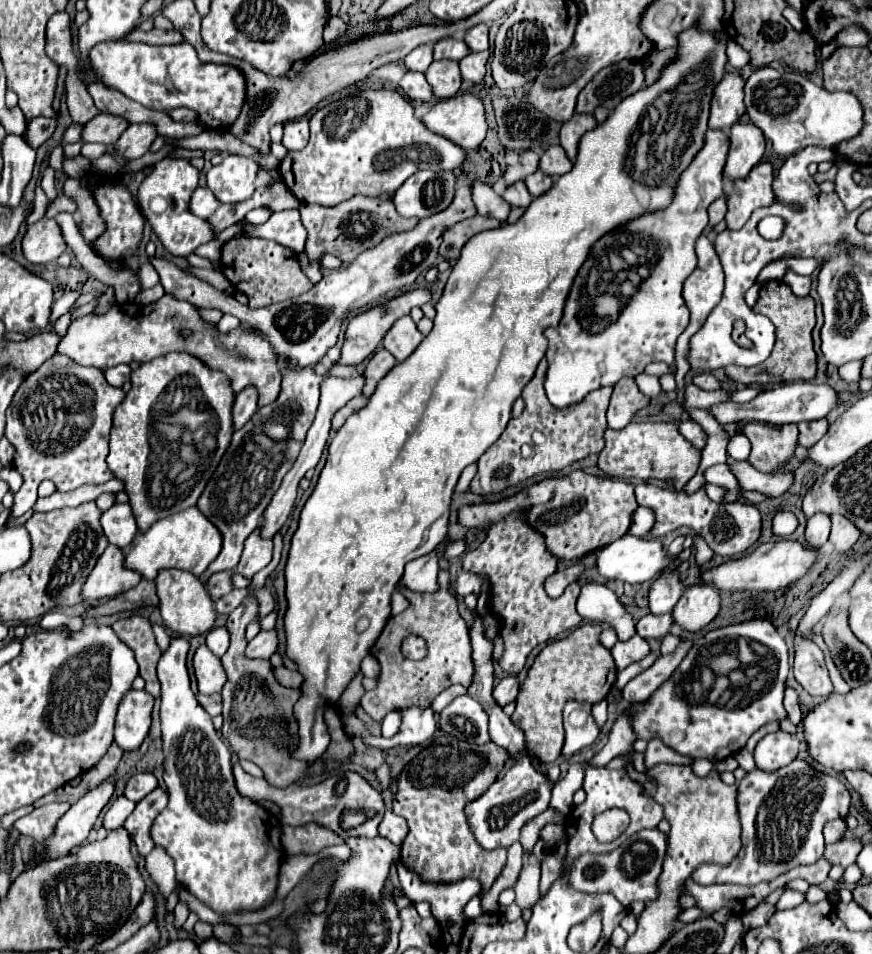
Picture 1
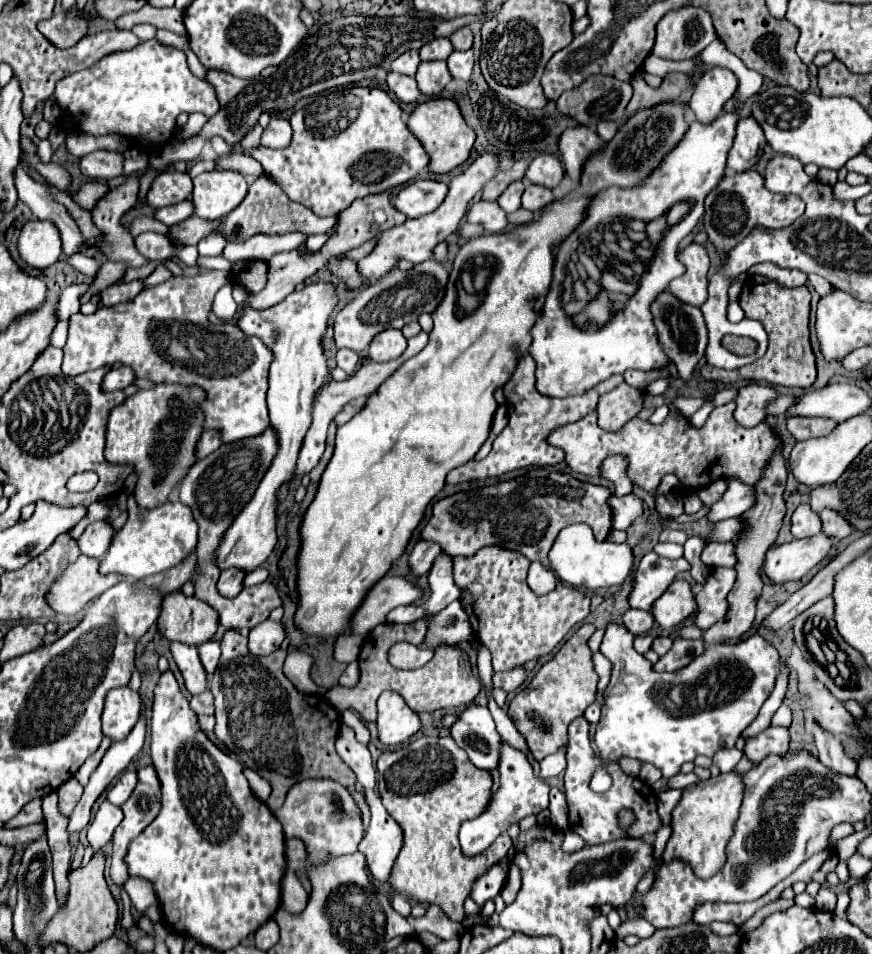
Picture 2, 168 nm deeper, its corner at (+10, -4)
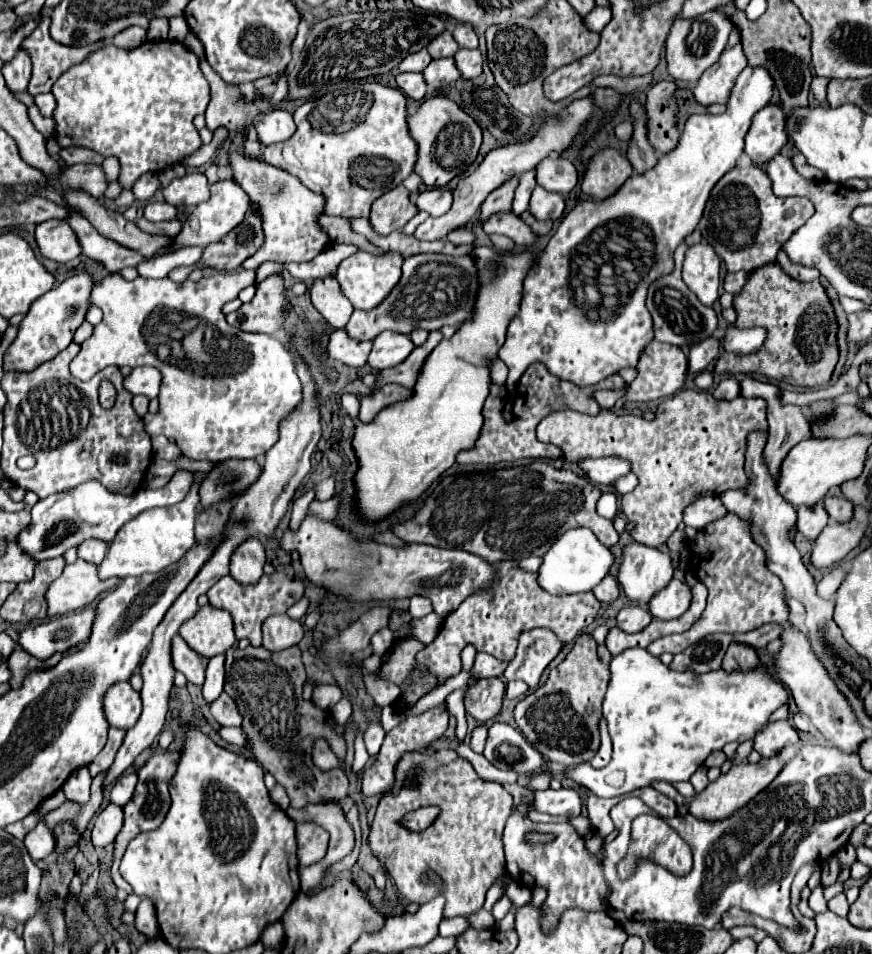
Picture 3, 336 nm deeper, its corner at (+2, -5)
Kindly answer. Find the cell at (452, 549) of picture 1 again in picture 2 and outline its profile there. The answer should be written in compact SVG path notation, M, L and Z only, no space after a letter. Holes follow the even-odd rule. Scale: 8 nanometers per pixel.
M418 541L414 545L414 549L408 555L408 565L410 565L410 575L414 579L426 575L432 567L432 561L442 553L438 543L430 543L430 541Z

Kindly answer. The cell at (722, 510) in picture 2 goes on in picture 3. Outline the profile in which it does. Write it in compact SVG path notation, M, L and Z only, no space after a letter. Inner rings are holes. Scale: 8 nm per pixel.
M708 496L708 498L696 500L684 510L684 524L696 530L702 530L704 526L712 524L714 520L724 518L726 514L728 514L726 506L716 496Z

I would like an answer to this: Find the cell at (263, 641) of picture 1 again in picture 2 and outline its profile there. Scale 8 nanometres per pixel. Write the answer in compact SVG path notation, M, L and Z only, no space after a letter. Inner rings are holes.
M266 619L264 623L258 623L250 629L248 635L248 649L252 655L270 655L274 653L286 637L282 621Z

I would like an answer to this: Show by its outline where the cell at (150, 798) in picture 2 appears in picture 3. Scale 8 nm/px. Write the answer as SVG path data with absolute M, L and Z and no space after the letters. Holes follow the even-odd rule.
M164 752L164 754L154 754L140 770L138 770L138 786L136 792L132 796L132 800L124 806L124 826L120 830L120 834L116 836L116 848L114 848L114 864L112 864L112 880L116 884L116 888L126 890L128 894L132 892L132 888L128 888L128 882L122 880L118 866L120 866L120 858L126 852L126 846L132 838L136 838L140 832L146 830L156 830L162 820L166 818L166 812L170 808L170 794L168 794L168 782L176 772L176 760L178 760L178 752Z

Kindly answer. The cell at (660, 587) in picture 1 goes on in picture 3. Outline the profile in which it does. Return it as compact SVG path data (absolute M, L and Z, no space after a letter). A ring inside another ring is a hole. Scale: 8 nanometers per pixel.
M630 544L624 548L618 582L628 600L646 606L654 594L664 590L674 578L674 566L668 554L644 544Z

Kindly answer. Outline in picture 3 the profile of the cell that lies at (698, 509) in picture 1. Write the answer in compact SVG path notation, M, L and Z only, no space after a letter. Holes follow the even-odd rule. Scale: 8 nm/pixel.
M604 456L596 460L584 460L580 468L588 474L588 478L594 484L604 484L604 486L614 486L616 480L632 472L632 466L628 460L620 456Z

